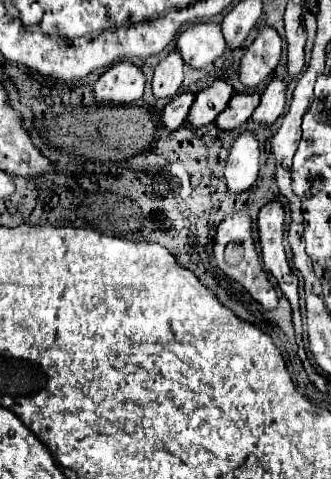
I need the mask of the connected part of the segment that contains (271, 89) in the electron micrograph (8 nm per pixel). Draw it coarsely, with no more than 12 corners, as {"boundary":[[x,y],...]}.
{"boundary":[[286,84],[266,86],[252,120],[272,126],[284,110]]}

